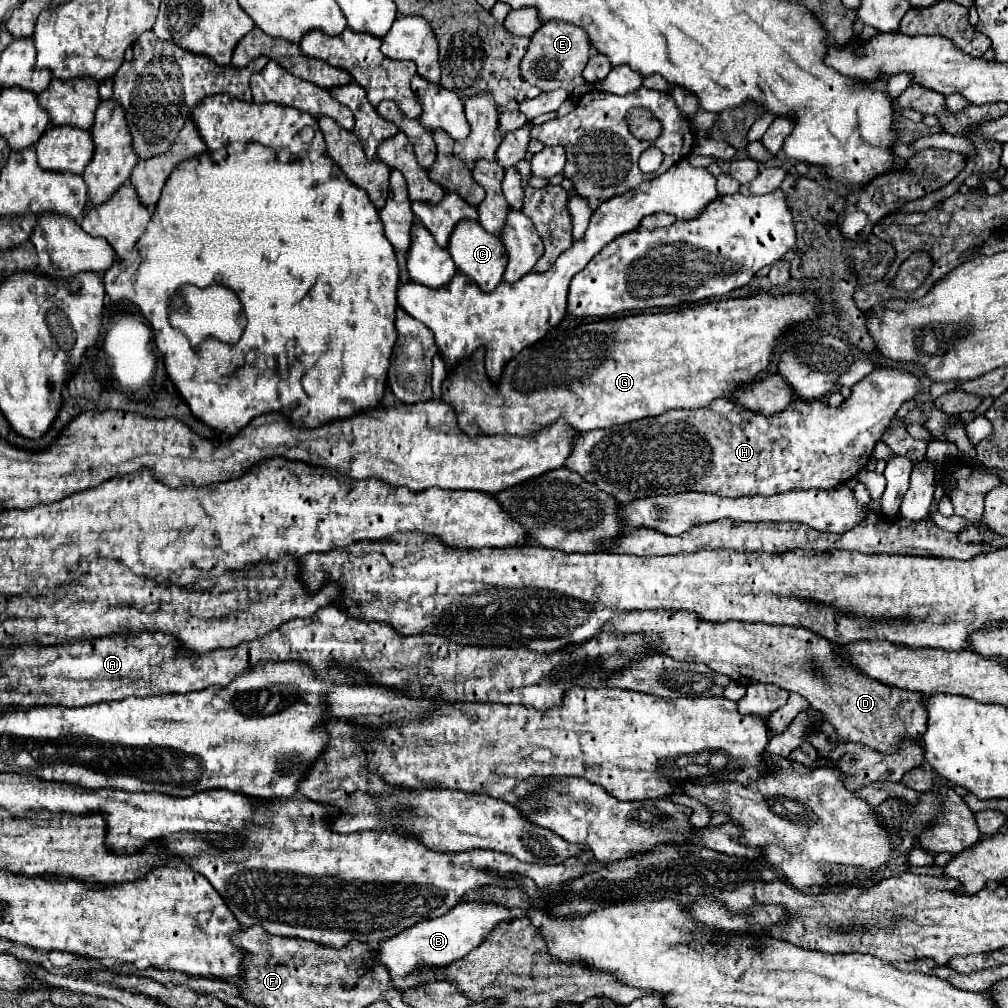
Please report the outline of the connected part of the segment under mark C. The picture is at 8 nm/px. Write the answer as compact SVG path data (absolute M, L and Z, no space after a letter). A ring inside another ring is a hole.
M462 222L462 226L458 226L458 230L450 236L448 252L452 254L458 272L472 278L482 292L492 292L502 282L504 268L508 262L504 244L498 236L486 232L478 222Z

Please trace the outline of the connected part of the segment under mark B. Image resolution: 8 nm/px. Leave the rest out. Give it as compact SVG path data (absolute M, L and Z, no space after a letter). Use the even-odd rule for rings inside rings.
M460 902L444 916L438 916L434 920L418 922L412 928L402 930L394 938L388 938L378 944L378 948L372 950L372 964L364 964L362 972L372 970L372 966L384 966L390 972L390 978L394 976L410 976L418 974L424 966L428 968L444 968L456 960L462 960L470 950L476 948L502 920L510 920L508 908L502 906L488 906L478 902Z

